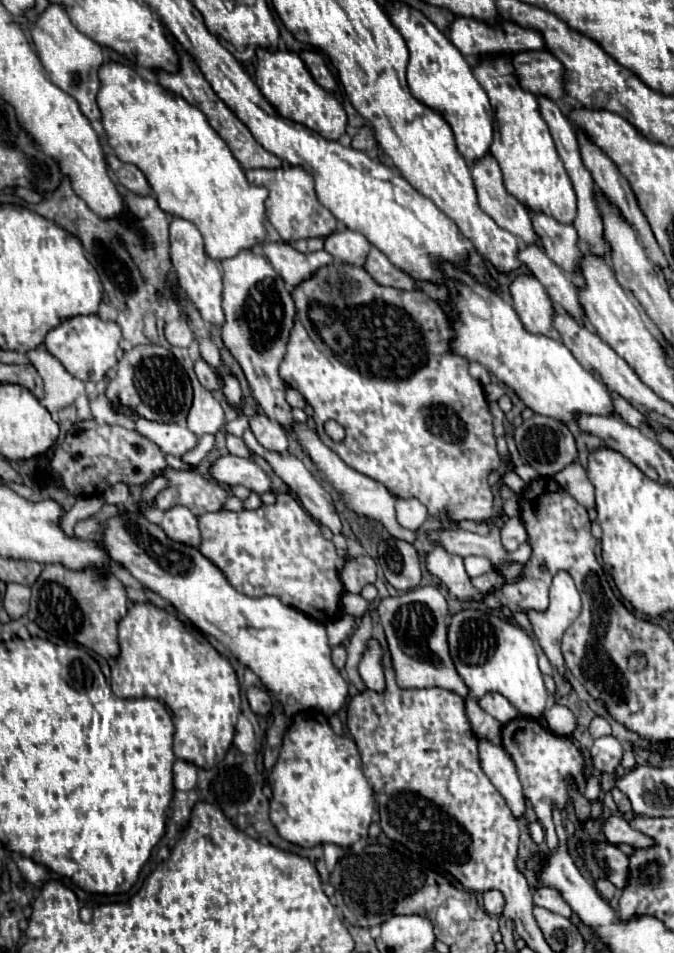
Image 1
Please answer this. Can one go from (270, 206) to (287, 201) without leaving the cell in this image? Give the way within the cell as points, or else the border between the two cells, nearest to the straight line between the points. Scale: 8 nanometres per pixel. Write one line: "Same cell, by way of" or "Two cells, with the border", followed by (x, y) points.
Same cell, by way of (278, 203)

